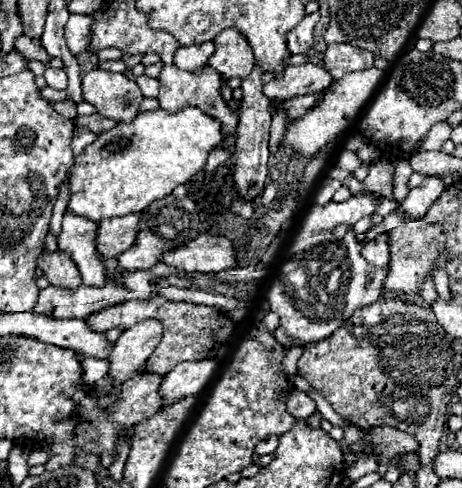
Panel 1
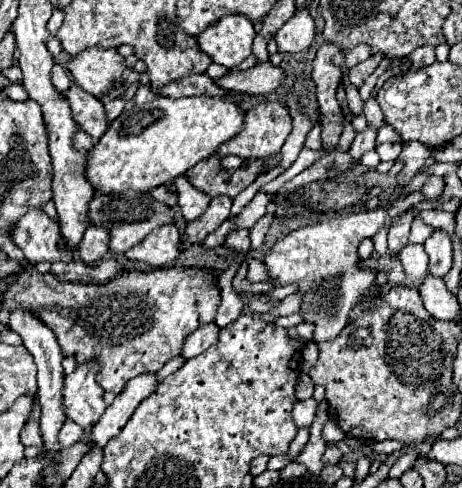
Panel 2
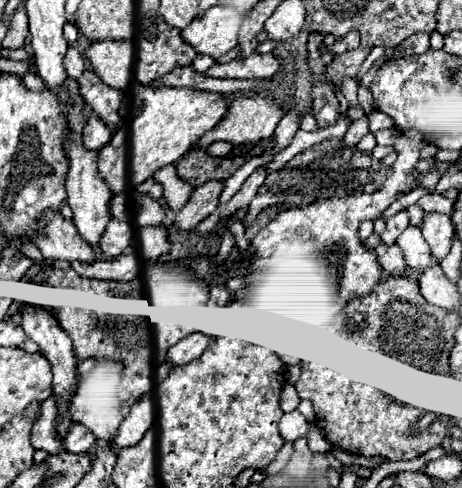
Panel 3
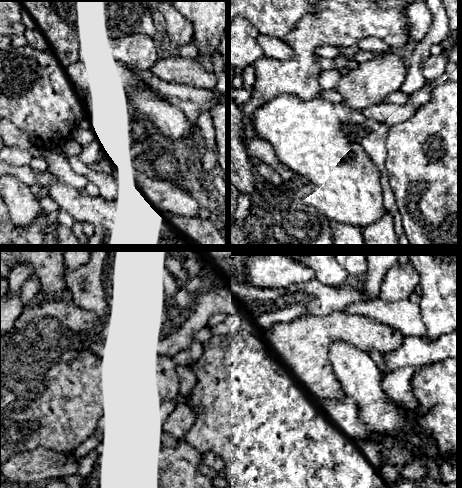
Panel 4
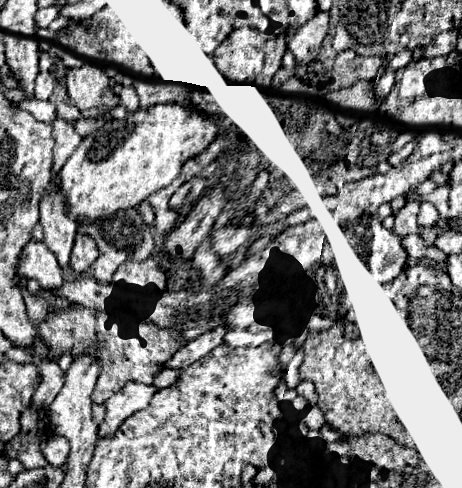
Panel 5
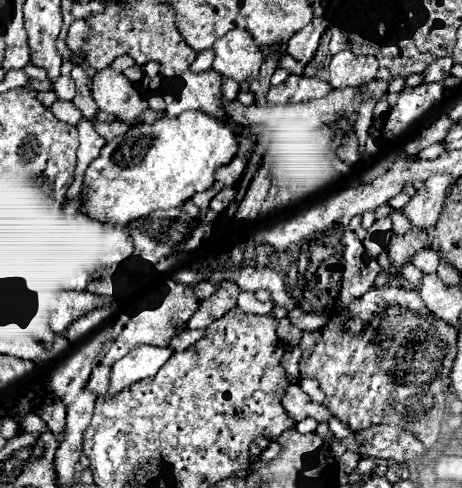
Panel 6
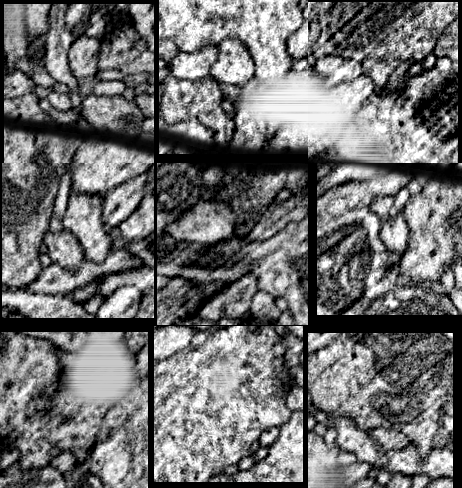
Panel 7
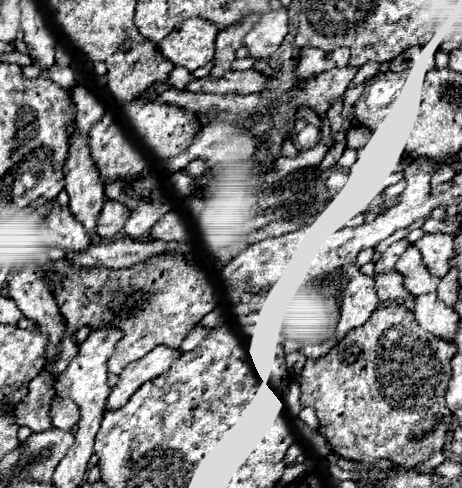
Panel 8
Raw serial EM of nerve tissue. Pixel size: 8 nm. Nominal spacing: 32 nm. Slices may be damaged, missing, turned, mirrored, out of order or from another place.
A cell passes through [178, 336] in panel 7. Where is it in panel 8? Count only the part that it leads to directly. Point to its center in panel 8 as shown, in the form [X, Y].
[137, 374]

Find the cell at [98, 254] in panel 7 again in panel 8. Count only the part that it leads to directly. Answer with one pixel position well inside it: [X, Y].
[83, 181]

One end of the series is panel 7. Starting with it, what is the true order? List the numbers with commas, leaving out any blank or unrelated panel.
7, 1, 4, 6, 5, 8, 3, 2

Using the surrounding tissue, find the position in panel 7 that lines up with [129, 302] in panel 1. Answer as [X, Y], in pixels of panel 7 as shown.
[108, 274]

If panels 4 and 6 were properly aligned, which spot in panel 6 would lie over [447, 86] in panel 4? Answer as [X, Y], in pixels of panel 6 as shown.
[30, 88]

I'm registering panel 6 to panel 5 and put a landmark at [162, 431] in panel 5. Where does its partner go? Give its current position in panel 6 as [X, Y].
[164, 401]

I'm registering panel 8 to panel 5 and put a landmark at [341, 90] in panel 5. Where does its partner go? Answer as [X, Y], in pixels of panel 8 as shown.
[308, 78]

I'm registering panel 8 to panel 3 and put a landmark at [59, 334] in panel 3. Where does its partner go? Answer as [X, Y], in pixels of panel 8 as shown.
[50, 309]

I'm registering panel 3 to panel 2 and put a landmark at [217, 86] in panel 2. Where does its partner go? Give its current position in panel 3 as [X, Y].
[203, 76]

